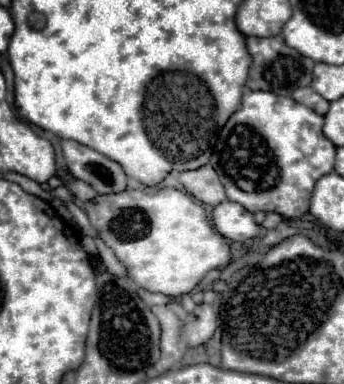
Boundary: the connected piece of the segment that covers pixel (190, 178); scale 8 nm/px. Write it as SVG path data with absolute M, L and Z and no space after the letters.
M205 164L197 170L187 170L179 174L179 182L185 186L189 194L193 194L199 202L217 206L227 200L227 194L223 190L223 184L219 182L219 176L215 174L211 164Z

